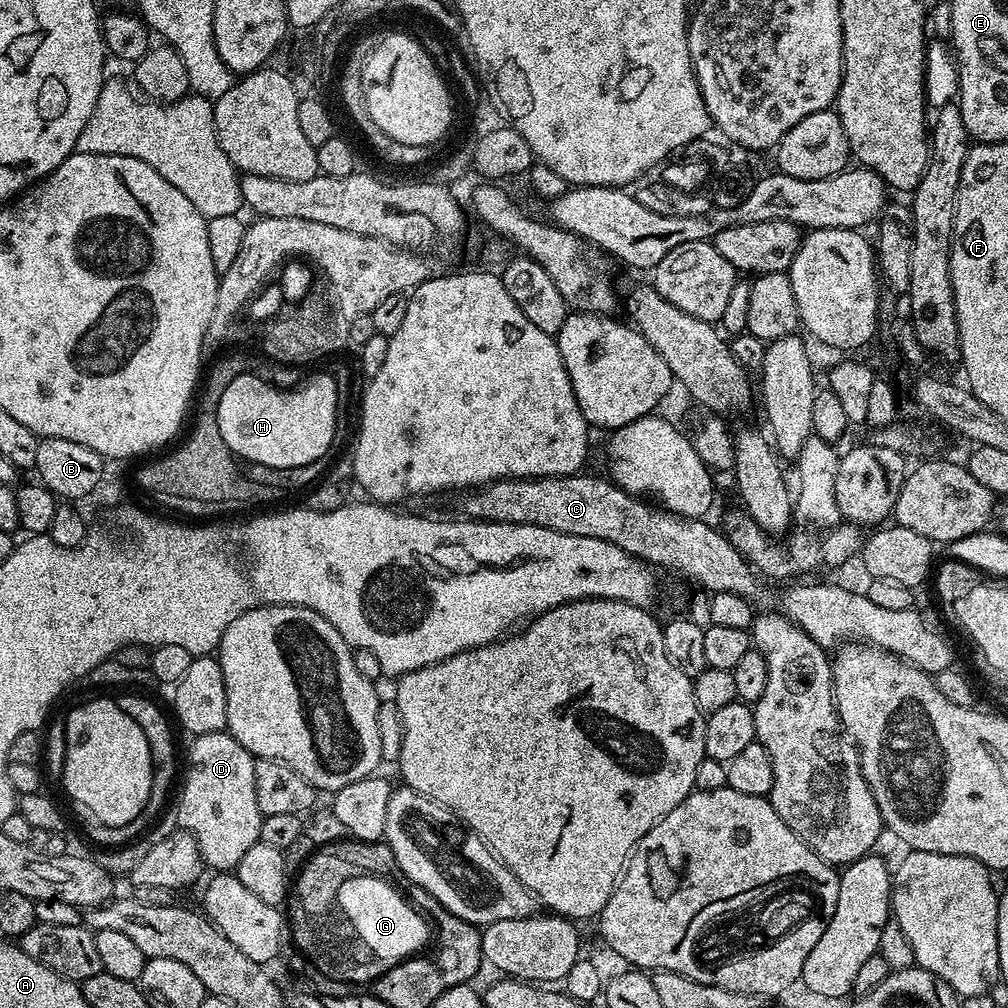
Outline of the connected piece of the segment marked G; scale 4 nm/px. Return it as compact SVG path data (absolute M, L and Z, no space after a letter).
M374 877L352 880L352 884L344 884L340 900L344 900L344 908L348 916L352 916L355 928L360 928L362 937L380 952L380 956L400 956L406 960L417 955L423 949L420 947L430 940L429 921L423 920L407 899L385 880Z

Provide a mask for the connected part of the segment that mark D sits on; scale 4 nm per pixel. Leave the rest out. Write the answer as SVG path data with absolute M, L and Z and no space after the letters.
M227 731L211 732L195 737L188 748L188 773L180 801L174 805L177 825L197 840L197 850L203 863L212 870L232 870L260 838L261 814L258 798L254 798L254 766L256 760Z

